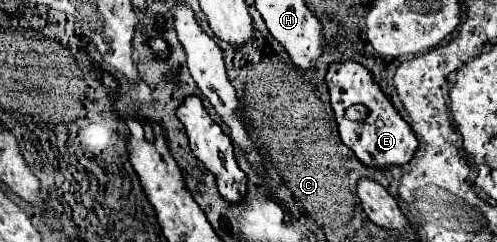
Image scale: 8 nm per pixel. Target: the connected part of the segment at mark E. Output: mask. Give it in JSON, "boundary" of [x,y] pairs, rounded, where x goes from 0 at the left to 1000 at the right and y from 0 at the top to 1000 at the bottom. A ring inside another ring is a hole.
{"boundary":[[[676,256],[660,281],[656,347],[664,364],[664,413],[676,471],[684,570],[732,686],[785,694],[785,686],[813,686],[829,661],[841,612],[841,579],[829,529],[821,521],[821,504],[809,496],[809,479],[797,463],[797,446],[785,430],[785,413],[773,397],[773,380],[732,273],[716,256]],[[712,430],[732,430],[740,446],[744,471],[736,496],[696,488],[696,455]]]}

